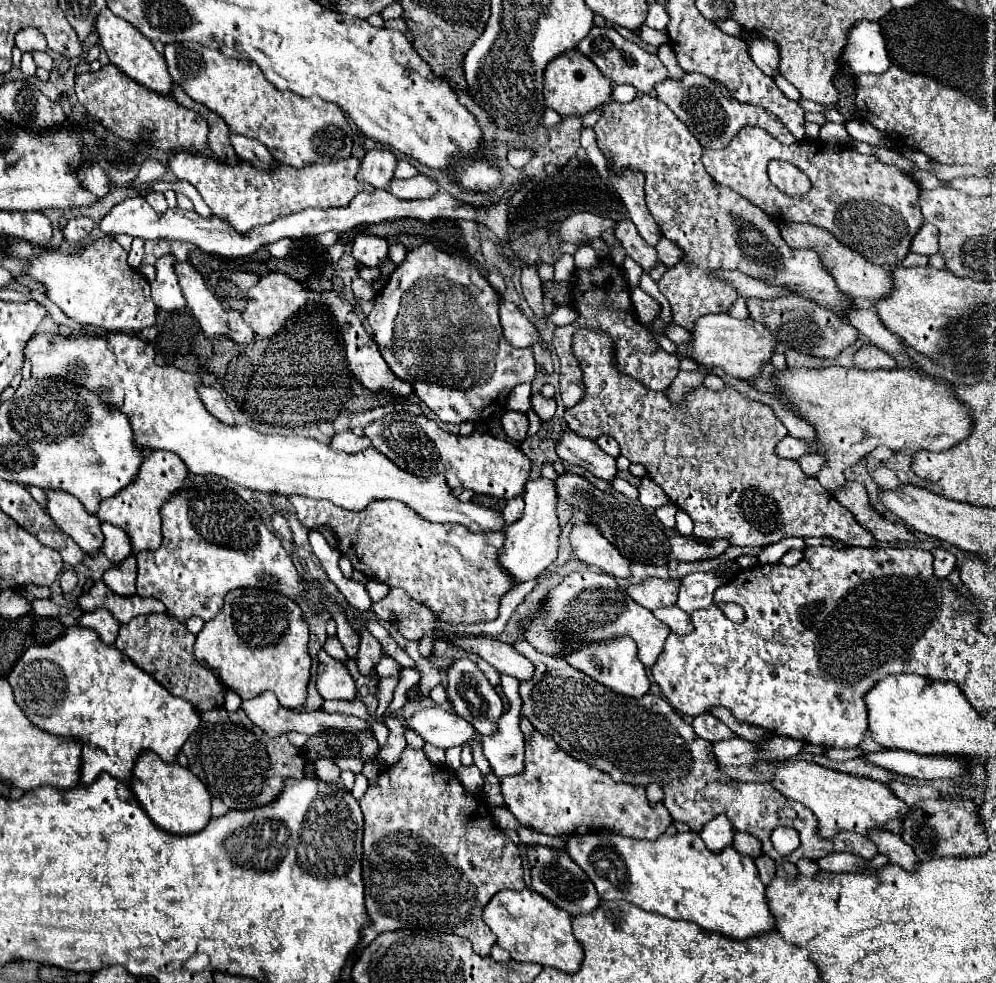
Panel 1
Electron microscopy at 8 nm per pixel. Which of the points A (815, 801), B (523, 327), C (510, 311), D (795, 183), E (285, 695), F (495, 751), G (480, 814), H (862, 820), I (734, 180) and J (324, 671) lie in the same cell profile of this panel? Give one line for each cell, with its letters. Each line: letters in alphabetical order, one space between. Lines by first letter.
A H
B C
D
E
F
G
I
J

